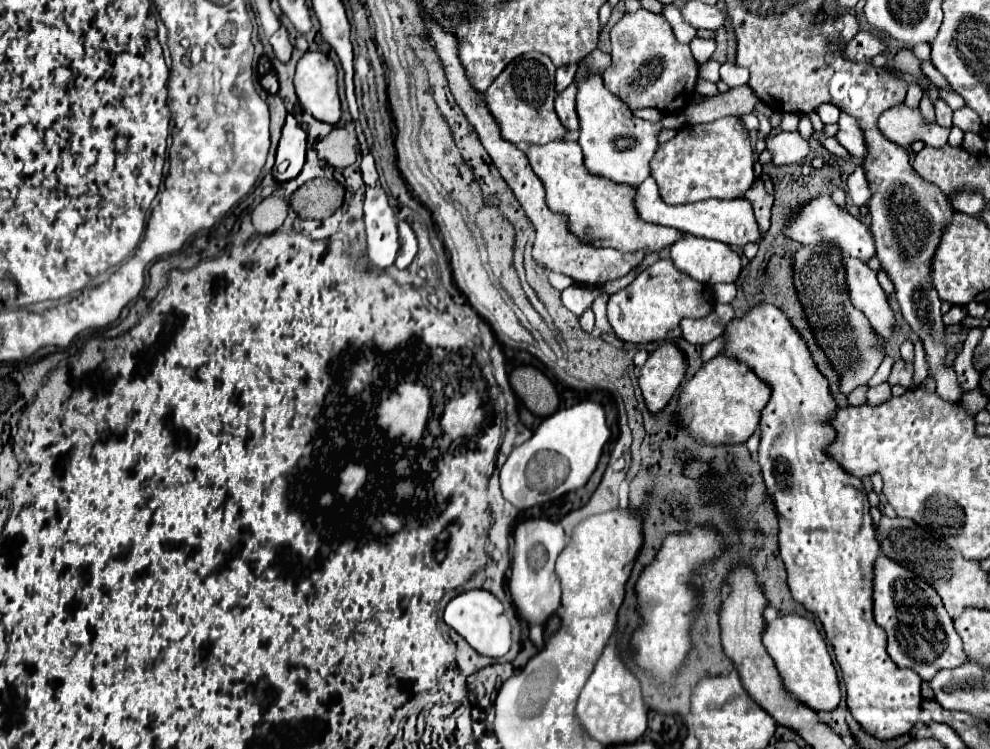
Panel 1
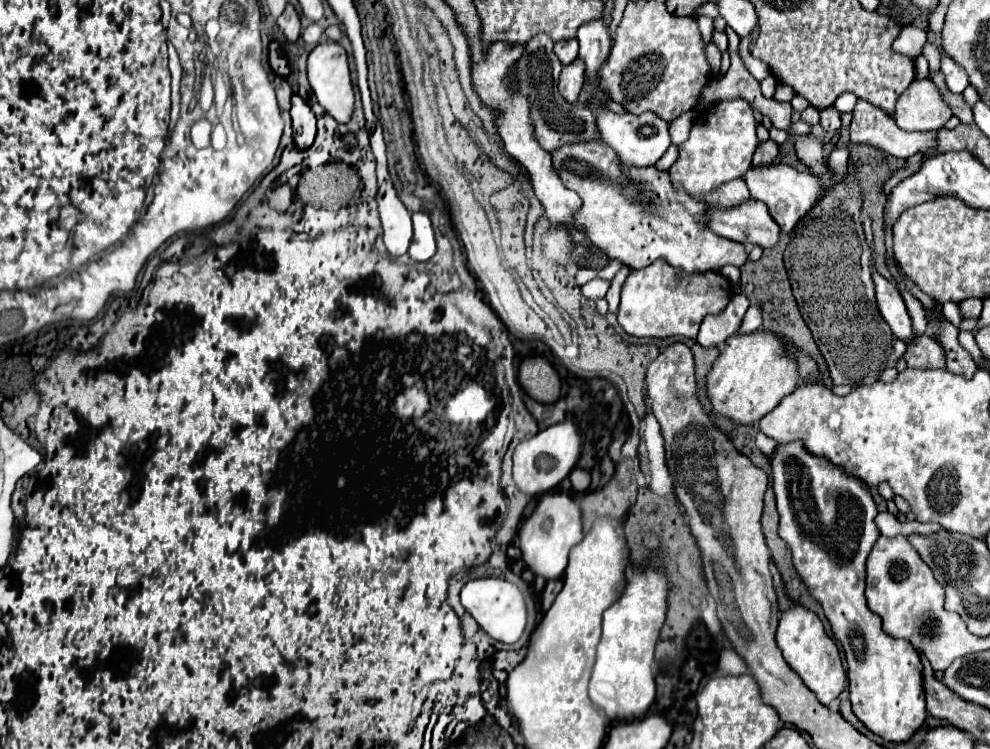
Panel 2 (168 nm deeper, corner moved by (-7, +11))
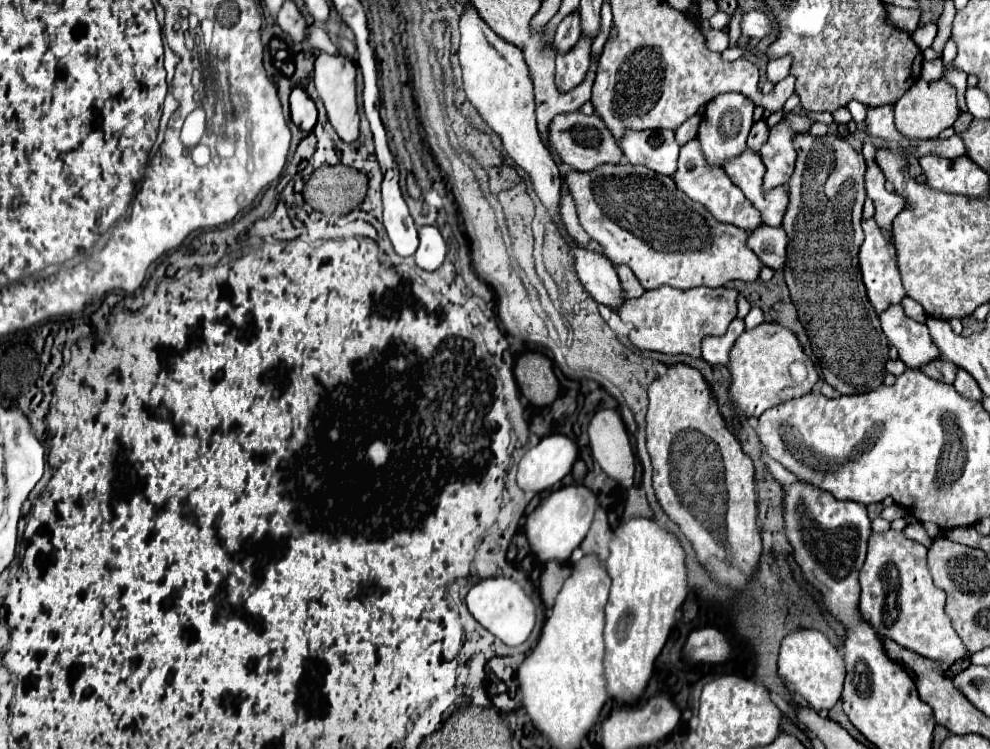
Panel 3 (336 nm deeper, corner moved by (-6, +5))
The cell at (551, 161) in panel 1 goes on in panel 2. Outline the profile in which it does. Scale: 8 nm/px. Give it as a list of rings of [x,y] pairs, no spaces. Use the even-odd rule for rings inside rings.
[[[582,141],[582,143],[572,143],[572,145],[562,145],[560,149],[556,149],[556,153],[552,153],[552,165],[556,165],[556,173],[560,173],[560,179],[564,181],[564,185],[572,191],[576,191],[582,199],[582,205],[580,209],[576,211],[576,229],[584,229],[584,233],[588,233],[588,239],[592,241],[592,245],[600,247],[610,259],[618,259],[622,261],[624,265],[632,267],[632,269],[642,269],[642,267],[648,267],[650,263],[654,263],[656,259],[666,259],[670,265],[674,267],[682,267],[684,273],[696,273],[696,271],[718,271],[720,267],[724,265],[736,265],[736,267],[742,267],[748,259],[748,251],[744,249],[742,243],[736,243],[732,239],[727,239],[716,235],[714,231],[708,229],[706,225],[706,205],[702,201],[696,201],[694,197],[688,197],[684,191],[676,191],[670,177],[668,177],[668,171],[658,171],[656,167],[624,167],[620,165],[616,153],[612,149],[608,149],[602,141]]]

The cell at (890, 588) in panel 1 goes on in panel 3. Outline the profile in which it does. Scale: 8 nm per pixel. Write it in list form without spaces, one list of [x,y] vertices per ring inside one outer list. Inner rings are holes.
[[[873,531],[865,565],[859,571],[859,581],[859,613],[879,635],[893,639],[921,657],[941,663],[945,669],[969,655],[951,627],[951,619],[945,613],[945,591],[933,585],[927,569],[927,549],[921,543],[907,539],[901,531]]]

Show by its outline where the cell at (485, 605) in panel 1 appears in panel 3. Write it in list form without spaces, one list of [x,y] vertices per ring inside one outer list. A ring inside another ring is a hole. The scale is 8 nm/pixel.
[[[487,577],[471,587],[467,595],[467,607],[471,615],[495,637],[499,637],[505,645],[521,645],[535,625],[535,603],[521,589],[519,583],[507,577]]]

